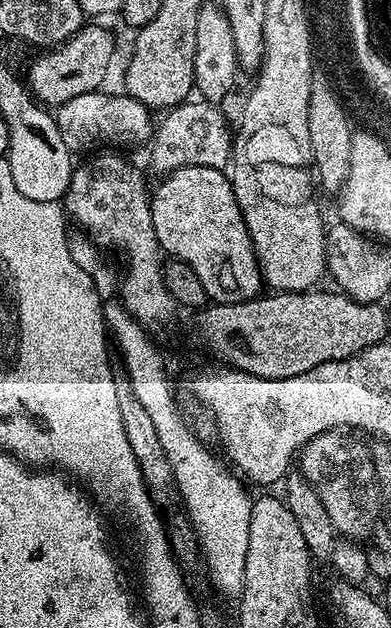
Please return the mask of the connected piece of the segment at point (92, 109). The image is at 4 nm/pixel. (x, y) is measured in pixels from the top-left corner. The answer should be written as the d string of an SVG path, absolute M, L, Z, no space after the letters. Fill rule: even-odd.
M126 92L119 94L82 94L73 96L54 111L57 128L61 128L61 140L73 152L96 148L123 148L119 146L139 146L150 143L153 137L153 114ZM94 146L99 146L95 147Z

